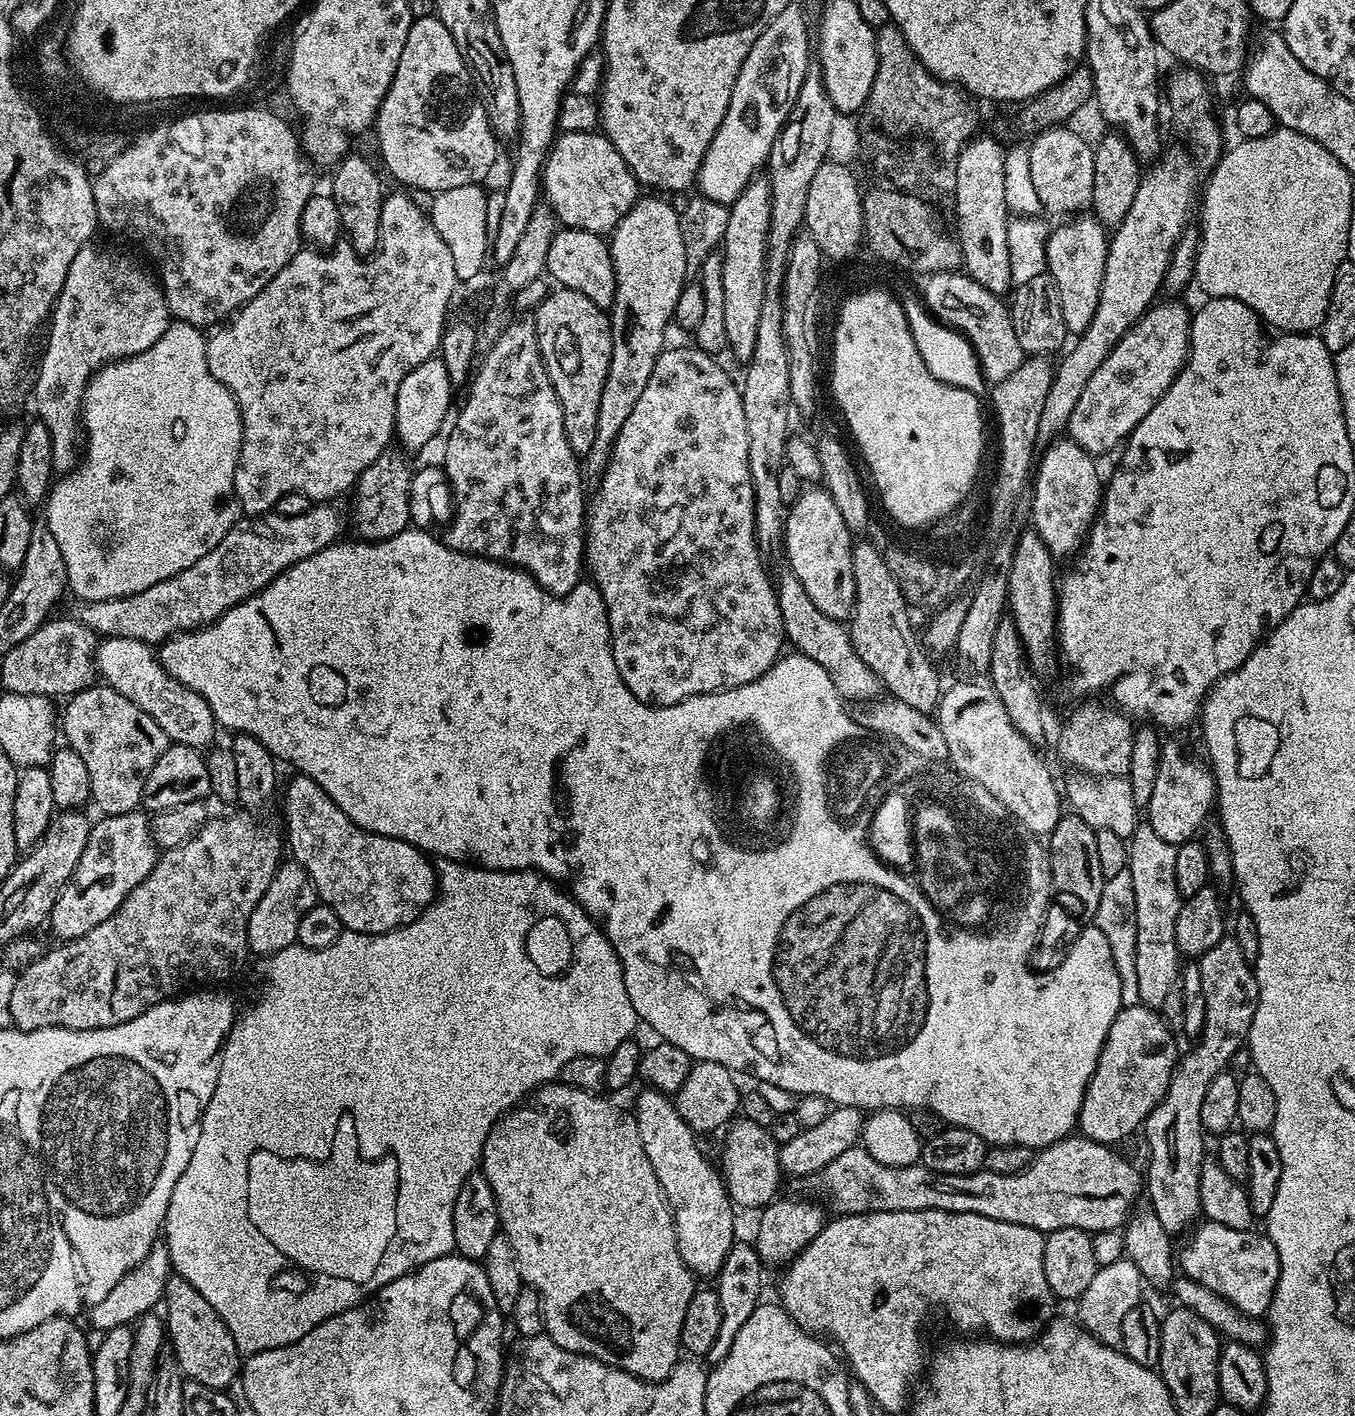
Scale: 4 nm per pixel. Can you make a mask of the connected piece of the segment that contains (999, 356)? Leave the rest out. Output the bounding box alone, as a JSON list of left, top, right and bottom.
[922,270,1026,386]

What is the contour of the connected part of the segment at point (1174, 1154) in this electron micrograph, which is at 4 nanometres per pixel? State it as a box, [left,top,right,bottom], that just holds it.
[1142,938,1260,1234]

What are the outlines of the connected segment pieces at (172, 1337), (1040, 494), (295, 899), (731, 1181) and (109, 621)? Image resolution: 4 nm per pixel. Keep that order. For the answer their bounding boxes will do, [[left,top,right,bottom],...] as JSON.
[[162,1274,242,1390],[1030,438,1102,558],[248,862,317,958],[722,1118,782,1209],[74,502,346,646]]

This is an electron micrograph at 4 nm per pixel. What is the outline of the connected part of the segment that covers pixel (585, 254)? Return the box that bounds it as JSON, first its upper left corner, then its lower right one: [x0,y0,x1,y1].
[546,227,616,310]

